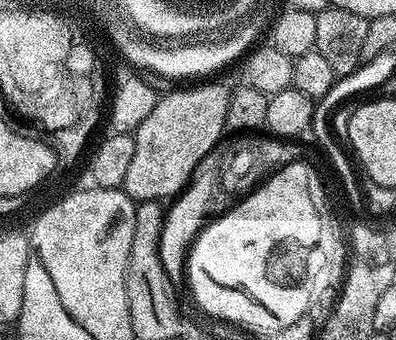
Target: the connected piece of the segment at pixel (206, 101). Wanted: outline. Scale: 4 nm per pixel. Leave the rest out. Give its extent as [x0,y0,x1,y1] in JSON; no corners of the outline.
[122,82,224,202]

